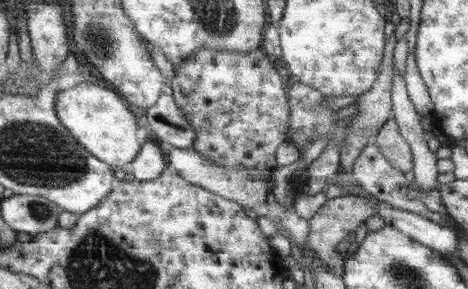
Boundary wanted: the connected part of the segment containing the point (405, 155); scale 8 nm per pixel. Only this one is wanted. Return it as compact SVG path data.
M391 118L381 126L379 132L373 138L381 155L401 172L409 172L414 168L414 154L410 144L403 138L402 131L399 130L397 120Z

